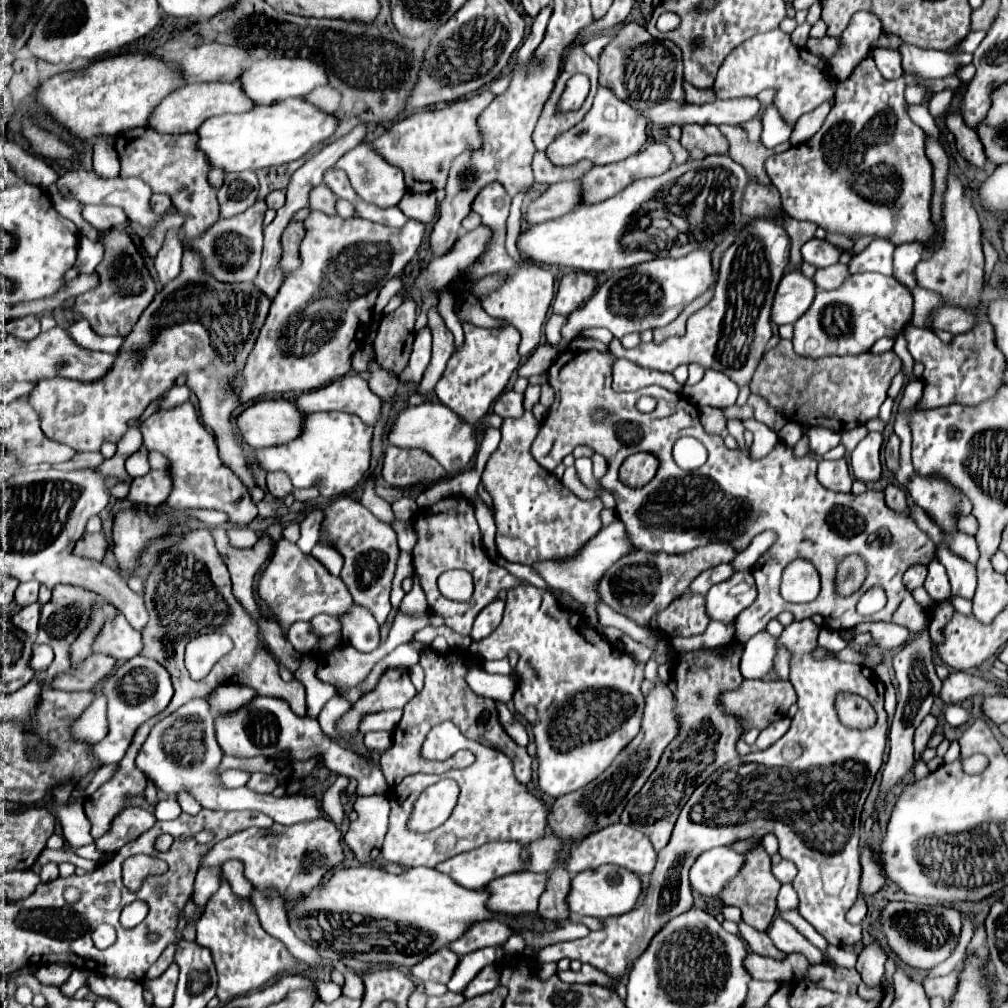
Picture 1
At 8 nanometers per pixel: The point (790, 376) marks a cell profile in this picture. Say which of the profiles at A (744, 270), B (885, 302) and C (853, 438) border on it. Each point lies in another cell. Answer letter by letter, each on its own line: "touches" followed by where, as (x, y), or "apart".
A: touches (755, 369)
B: touches (823, 356)
C: touches (853, 428)

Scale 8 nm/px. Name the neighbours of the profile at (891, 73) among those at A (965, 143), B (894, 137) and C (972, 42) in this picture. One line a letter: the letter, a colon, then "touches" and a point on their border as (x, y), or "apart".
A: apart
B: touches (880, 73)
C: apart

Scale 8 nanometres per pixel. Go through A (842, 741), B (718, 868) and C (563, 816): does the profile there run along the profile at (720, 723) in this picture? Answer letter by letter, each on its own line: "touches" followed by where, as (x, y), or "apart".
A: touches (689, 798)
B: apart
C: touches (660, 755)

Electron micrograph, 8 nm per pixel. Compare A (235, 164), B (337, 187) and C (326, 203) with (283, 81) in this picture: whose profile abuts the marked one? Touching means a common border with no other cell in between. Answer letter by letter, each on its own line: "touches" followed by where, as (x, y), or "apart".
A: touches (281, 100)
B: apart
C: apart

